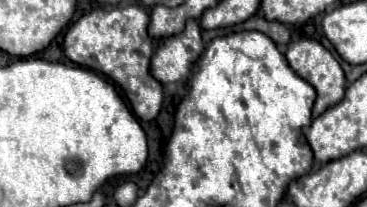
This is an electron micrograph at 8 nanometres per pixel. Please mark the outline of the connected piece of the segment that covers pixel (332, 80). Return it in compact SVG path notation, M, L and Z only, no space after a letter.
M294 37L288 43L288 51L286 53L288 53L288 63L294 69L294 73L300 75L304 81L308 81L318 93L316 103L314 103L314 117L322 115L326 109L330 109L332 105L336 105L336 103L340 103L344 99L346 79L344 79L342 67L332 57L332 53L328 49L324 49L324 45L320 41L312 39L312 37Z

